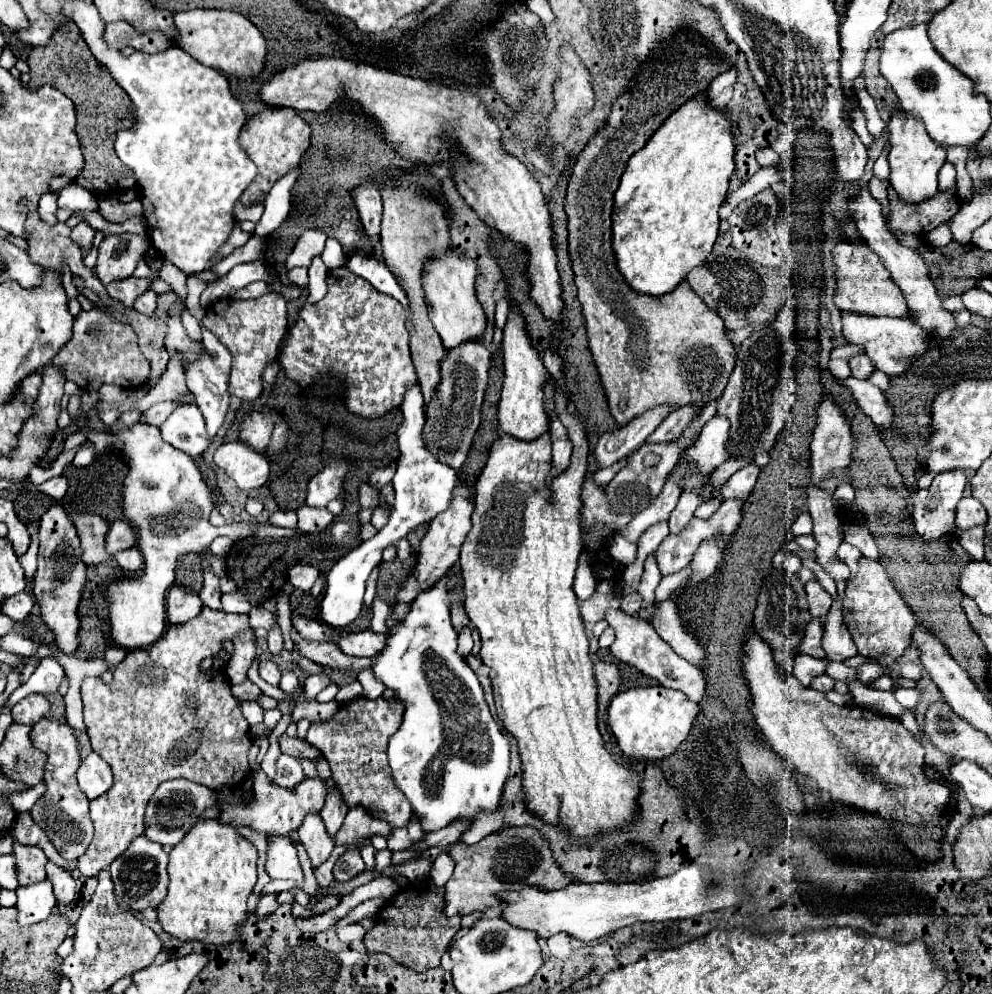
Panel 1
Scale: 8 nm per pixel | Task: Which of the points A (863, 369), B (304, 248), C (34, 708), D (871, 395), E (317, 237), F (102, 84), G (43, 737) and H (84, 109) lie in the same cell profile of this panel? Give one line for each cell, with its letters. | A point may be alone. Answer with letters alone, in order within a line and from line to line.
A
B E
C
D
F H
G

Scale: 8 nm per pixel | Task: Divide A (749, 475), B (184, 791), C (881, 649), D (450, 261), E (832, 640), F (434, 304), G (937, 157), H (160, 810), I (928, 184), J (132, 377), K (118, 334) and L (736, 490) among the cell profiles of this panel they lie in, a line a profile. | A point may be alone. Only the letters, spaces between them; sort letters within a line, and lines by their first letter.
A L
B H
C
D F
E
G I
J K

